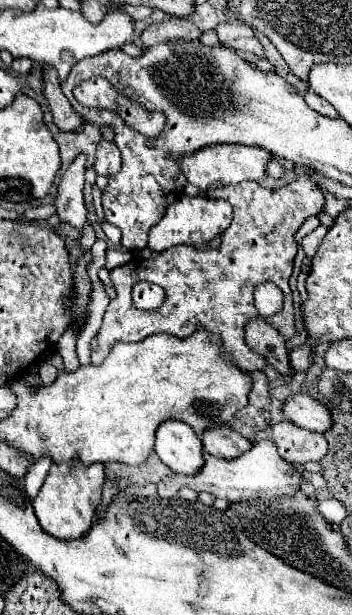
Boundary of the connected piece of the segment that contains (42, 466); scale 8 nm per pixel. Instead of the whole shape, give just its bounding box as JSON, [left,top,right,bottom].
[25,458,53,498]

